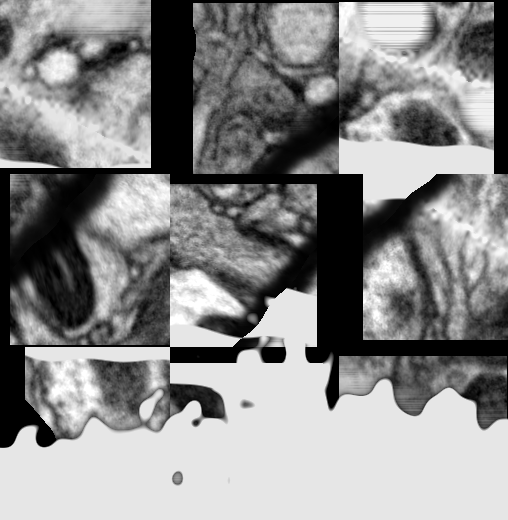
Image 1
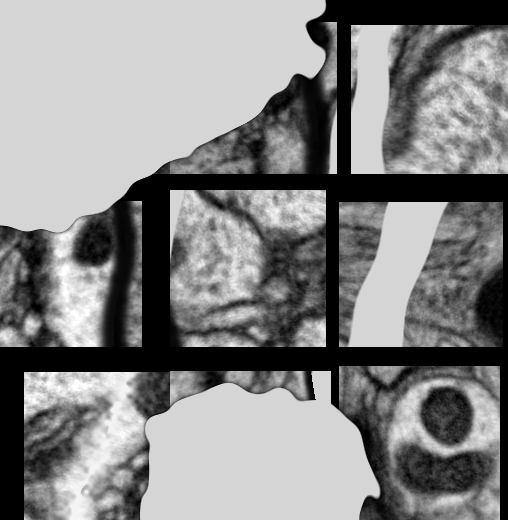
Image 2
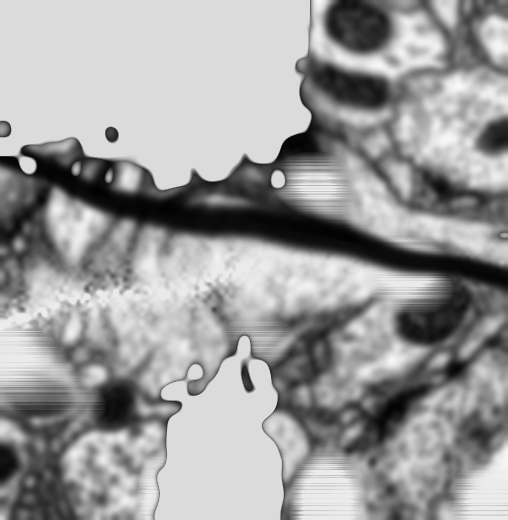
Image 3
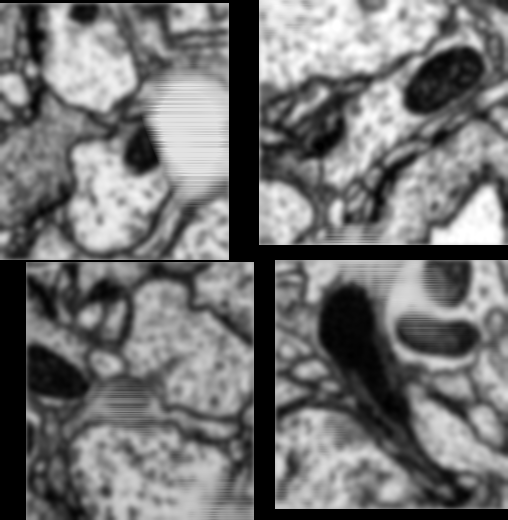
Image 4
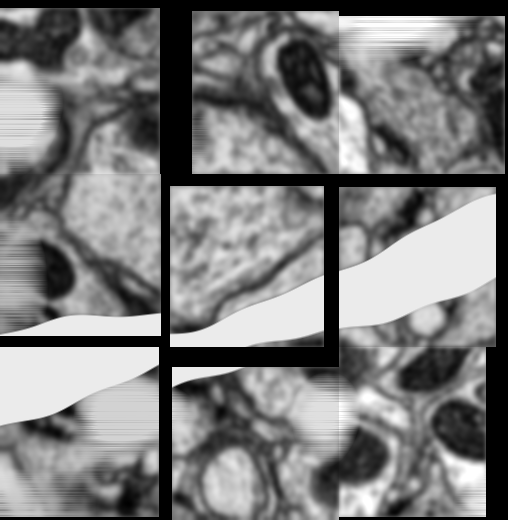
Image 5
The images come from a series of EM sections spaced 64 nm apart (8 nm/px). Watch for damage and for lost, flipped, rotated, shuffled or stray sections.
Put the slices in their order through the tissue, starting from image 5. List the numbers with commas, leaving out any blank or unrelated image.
5, 1, 2, 4, 3

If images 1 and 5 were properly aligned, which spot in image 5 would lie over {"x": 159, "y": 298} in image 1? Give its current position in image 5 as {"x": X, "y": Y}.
{"x": 15, "y": 187}

